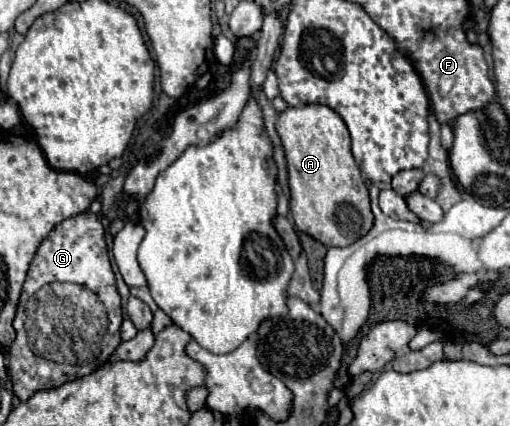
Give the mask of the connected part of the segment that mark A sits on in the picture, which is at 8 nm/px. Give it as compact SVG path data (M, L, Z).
M300 105L300 107L288 107L278 115L276 131L282 139L286 161L288 161L288 183L290 183L290 213L296 223L296 227L322 245L328 247L346 247L364 237L372 225L374 215L370 209L370 197L368 187L362 179L362 173L352 157L350 151L350 133L342 121L342 117L326 107L326 105Z

